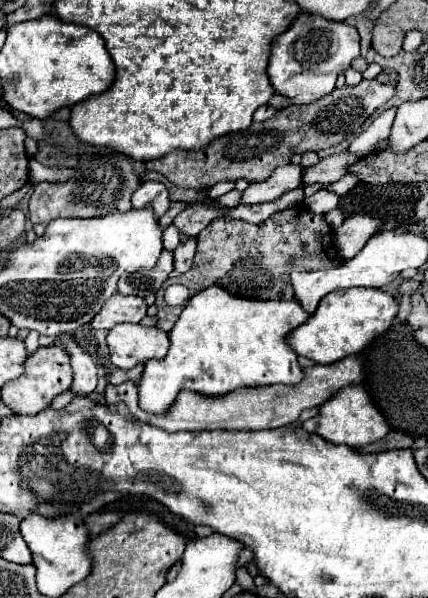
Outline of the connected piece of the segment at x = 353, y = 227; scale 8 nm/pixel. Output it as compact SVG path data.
M369 214L349 216L339 228L333 230L337 252L347 260L353 258L367 244L367 240L381 228L381 224L381 220Z

